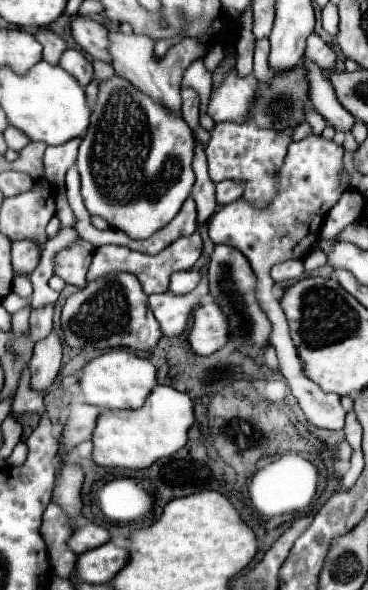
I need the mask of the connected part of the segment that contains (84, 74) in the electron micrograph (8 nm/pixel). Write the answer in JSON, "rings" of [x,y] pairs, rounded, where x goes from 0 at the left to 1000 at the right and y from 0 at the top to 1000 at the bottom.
{"rings":[[[182,83],[166,100],[160,100],[160,110],[193,124],[226,147],[253,134],[253,110],[247,103],[209,83]]]}

